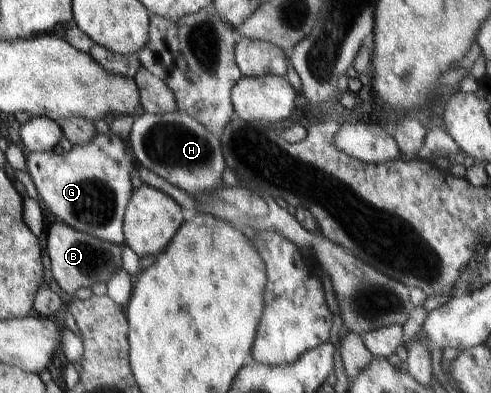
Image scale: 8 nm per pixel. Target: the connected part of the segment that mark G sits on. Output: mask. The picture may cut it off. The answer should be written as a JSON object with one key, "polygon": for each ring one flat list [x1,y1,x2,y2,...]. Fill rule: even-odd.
{"polygon":[[100,134,92,142,73,146,64,154,31,152,27,169,35,184,43,205,55,215,57,222,91,234,100,240,125,246,123,233,124,211,135,190,131,184,131,172,137,164,120,136]]}

